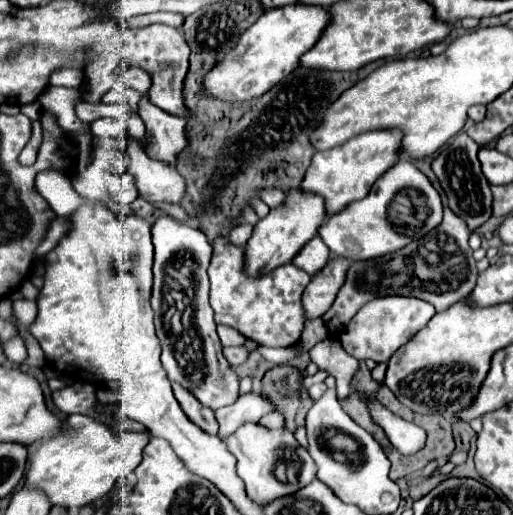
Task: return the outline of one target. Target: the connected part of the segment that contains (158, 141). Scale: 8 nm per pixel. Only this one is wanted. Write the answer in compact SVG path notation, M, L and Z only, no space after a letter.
M148 97L140 101L138 113L146 125L144 145L148 157L174 167L178 161L178 153L188 145L184 133L186 121L182 117L164 113L160 107L152 105Z

